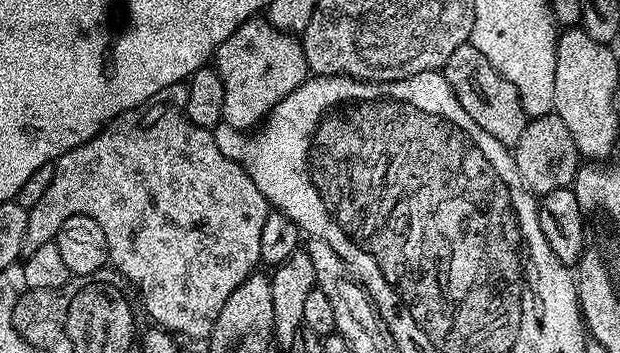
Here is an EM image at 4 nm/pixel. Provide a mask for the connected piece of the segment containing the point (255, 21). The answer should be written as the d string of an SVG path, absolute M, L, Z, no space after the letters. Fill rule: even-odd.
M251 18L242 23L216 49L212 67L220 74L220 82L224 82L223 121L243 130L257 129L281 100L308 79L301 39L274 28L265 18Z

